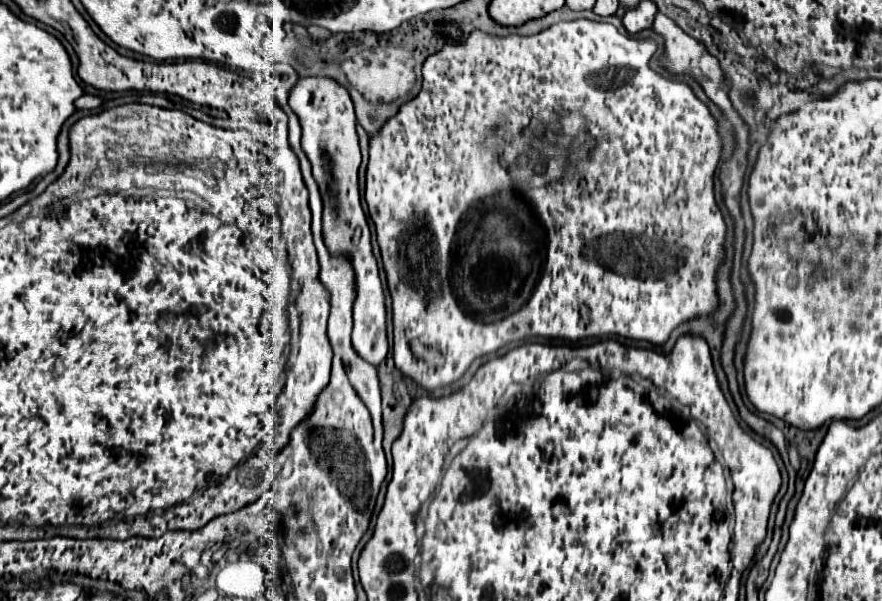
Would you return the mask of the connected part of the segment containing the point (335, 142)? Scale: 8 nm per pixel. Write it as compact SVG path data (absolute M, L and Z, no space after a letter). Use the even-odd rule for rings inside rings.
M300 78L290 92L290 108L302 126L302 150L312 164L312 176L318 182L324 214L322 234L332 254L346 254L352 260L356 272L356 302L354 302L354 350L372 366L378 366L388 352L386 340L386 306L384 292L378 278L378 266L372 256L370 228L360 206L358 192L358 166L360 146L356 134L356 116L350 94L332 78Z

